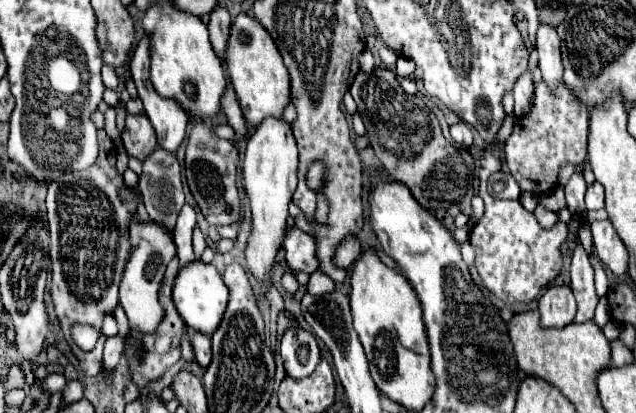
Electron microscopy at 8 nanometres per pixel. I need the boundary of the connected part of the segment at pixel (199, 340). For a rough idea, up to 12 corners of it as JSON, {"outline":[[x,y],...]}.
{"outline":[[193,334],[191,346],[201,368],[211,362],[211,338]]}

